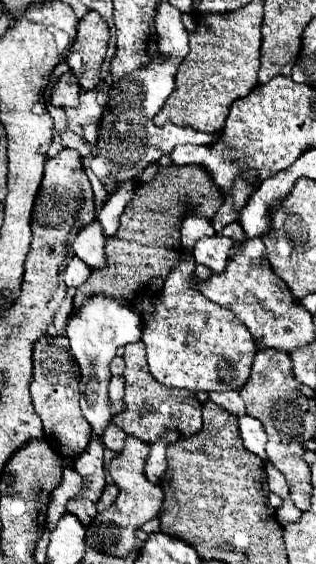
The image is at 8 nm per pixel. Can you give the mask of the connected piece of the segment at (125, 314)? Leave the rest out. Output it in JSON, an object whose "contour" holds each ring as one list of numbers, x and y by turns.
{"contour":[[90,297,80,311,72,313,68,319,66,337,70,341,74,359,80,365,82,381,80,381,80,407,84,419,90,423,92,431,102,439,106,427,114,419,114,411,110,407,108,383,110,383,110,361,116,357,116,349,126,343,136,343,142,337,142,319,140,313,132,307,126,307,110,297]]}

